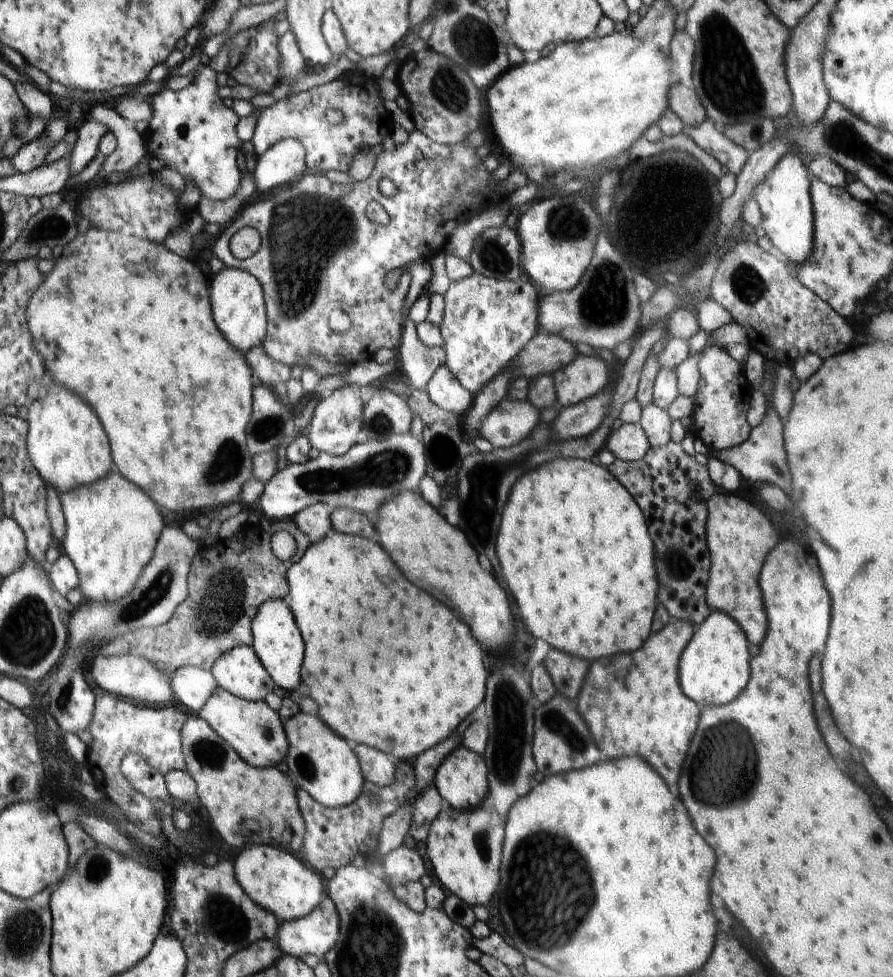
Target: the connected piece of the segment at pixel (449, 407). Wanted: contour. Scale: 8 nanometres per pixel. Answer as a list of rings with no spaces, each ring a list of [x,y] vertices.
[[[445,364],[434,372],[425,390],[435,406],[461,417],[467,414],[474,400],[474,396],[458,383]]]

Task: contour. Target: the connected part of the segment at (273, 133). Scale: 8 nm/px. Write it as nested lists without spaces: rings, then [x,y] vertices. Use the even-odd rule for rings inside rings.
[[[390,60],[379,78],[368,76],[359,70],[344,72],[332,82],[298,92],[277,101],[268,109],[263,109],[258,116],[256,130],[251,140],[254,154],[259,157],[278,140],[294,138],[302,142],[302,148],[306,152],[307,174],[324,175],[330,170],[348,172],[356,152],[364,146],[370,148],[381,146],[384,136],[391,134],[393,122],[386,111],[384,94],[382,94],[384,91],[379,81],[388,79],[397,83],[398,67],[398,62]],[[328,110],[340,110],[344,114],[344,122],[332,126],[326,120]]]

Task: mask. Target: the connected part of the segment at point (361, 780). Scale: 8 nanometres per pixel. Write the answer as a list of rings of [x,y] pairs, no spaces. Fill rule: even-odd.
[[[298,712],[284,720],[283,726],[288,740],[286,766],[297,787],[329,808],[347,806],[358,800],[368,782],[350,742],[334,733],[318,715]]]

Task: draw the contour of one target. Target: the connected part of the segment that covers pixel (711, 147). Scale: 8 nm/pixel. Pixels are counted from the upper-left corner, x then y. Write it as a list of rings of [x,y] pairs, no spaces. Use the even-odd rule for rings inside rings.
[[[709,117],[702,124],[698,124],[694,128],[688,128],[686,134],[706,154],[716,158],[725,172],[737,176],[744,168],[744,164],[748,160],[748,150],[734,144]]]

